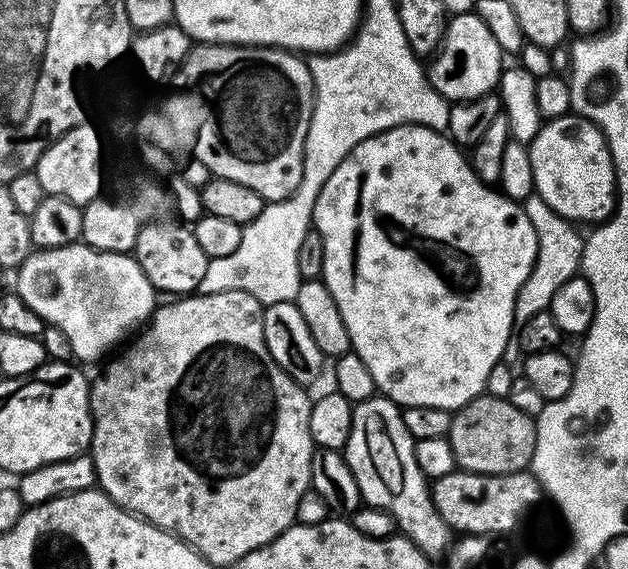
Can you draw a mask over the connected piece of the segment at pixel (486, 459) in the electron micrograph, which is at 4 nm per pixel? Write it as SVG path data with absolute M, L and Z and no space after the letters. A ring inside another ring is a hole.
M481 395L452 413L452 426L447 435L456 464L466 473L506 475L523 473L532 464L536 446L536 423L526 411L518 411L507 396Z

